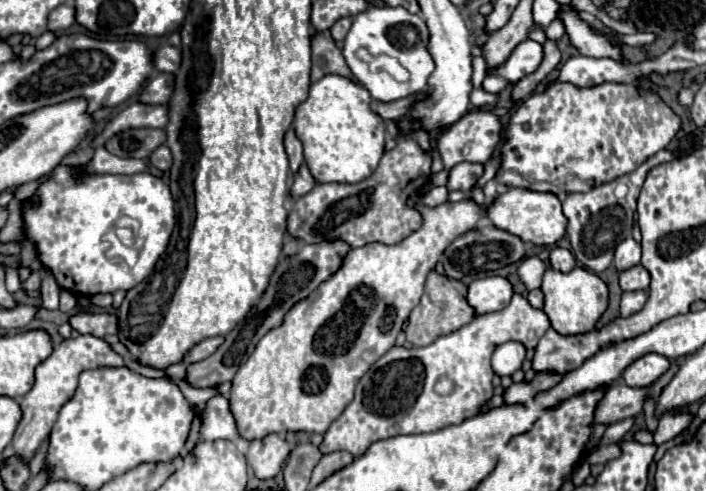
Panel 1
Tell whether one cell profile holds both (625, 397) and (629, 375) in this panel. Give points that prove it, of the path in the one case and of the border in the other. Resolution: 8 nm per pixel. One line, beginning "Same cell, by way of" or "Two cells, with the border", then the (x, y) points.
Two cells, with the border (622, 381), (631, 388), (650, 388), (669, 372), (673, 364)

